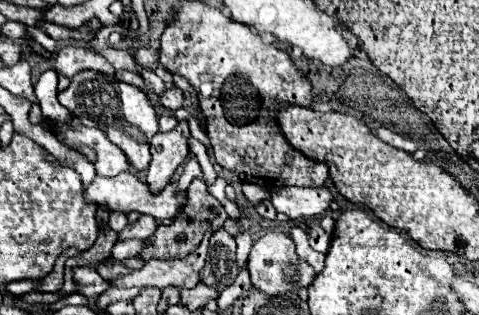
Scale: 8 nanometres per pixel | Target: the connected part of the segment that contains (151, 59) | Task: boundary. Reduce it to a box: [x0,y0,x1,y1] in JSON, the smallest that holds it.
[136,46,158,68]

